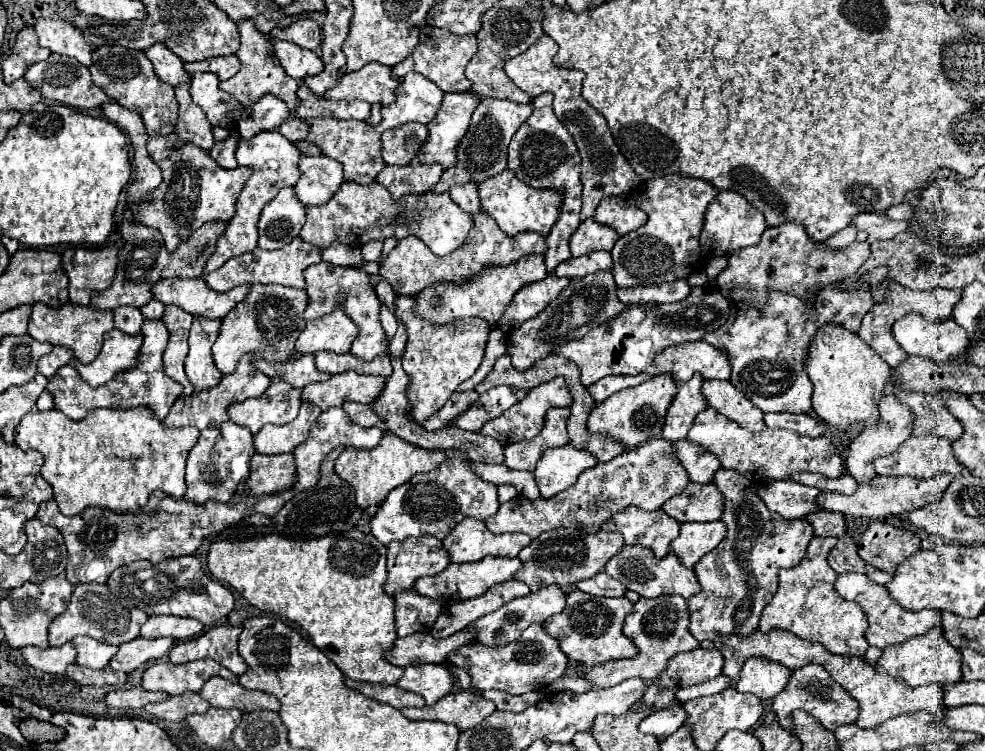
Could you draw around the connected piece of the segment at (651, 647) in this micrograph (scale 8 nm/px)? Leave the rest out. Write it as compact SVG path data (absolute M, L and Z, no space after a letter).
M680 596L640 598L638 602L634 602L634 608L628 614L628 618L624 622L624 628L622 628L624 634L638 648L638 654L632 656L632 658L604 662L600 666L594 666L592 670L588 670L588 666L580 666L580 662L572 662L572 668L574 670L584 670L584 680L592 682L594 688L608 688L608 686L616 686L616 684L620 684L628 678L640 678L640 680L646 682L646 692L644 692L644 698L638 700L638 704L644 704L650 714L656 712L656 710L664 710L664 706L678 704L676 692L668 690L668 688L662 688L660 682L658 682L664 666L668 664L668 658L676 656L678 652L696 650L700 646L700 642L690 634L688 622L690 622L690 612L686 608L684 598L680 598Z

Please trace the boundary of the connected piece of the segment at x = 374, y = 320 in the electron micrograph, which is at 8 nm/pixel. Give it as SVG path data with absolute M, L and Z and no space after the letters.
M318 262L312 264L304 270L304 280L306 280L306 292L308 292L308 306L304 310L304 318L322 318L330 314L334 308L342 306L344 312L360 326L360 334L354 340L350 352L356 354L356 358L362 360L372 360L380 354L388 354L388 336L380 324L380 300L376 296L376 290L370 282L370 274L364 272L362 268L354 266L336 266L330 262Z

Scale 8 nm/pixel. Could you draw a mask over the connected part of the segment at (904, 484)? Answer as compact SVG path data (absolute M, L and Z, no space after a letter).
M938 474L936 478L910 478L910 476L876 476L876 482L858 486L858 492L852 496L836 494L836 492L822 492L820 494L820 510L828 512L840 512L844 516L854 518L886 518L892 514L912 512L920 506L928 506L944 494L948 484L956 478L956 474Z

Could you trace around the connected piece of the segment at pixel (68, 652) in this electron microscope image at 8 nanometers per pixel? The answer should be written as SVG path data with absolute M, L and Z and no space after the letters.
M70 642L58 646L58 648L48 648L48 650L40 650L36 646L26 646L22 648L24 660L48 674L64 674L66 666L72 664L76 660L76 650Z

